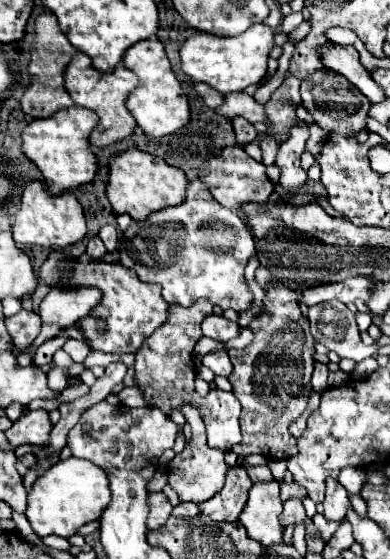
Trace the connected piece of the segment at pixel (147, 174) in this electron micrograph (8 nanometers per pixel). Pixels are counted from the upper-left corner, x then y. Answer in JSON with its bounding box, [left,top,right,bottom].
[106,149,188,221]

